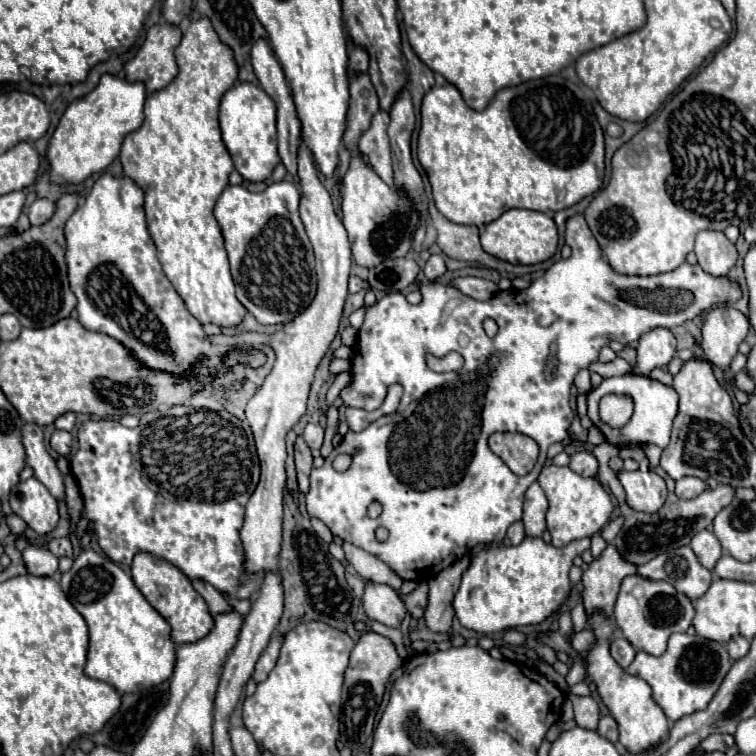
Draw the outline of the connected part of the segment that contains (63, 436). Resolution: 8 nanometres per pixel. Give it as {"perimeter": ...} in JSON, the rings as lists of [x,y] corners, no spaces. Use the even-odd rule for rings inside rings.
{"perimeter":[[[54,431],[52,433],[52,439],[50,439],[50,445],[56,453],[60,455],[68,455],[70,453],[70,447],[72,447],[72,435],[68,431]]]}

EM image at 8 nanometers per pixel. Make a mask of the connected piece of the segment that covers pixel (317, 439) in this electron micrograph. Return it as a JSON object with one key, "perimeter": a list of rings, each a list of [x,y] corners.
{"perimeter":[[[308,423],[304,433],[302,433],[304,441],[308,443],[308,447],[312,449],[312,453],[318,453],[320,447],[322,447],[322,441],[324,441],[324,429],[320,425],[314,425],[314,423]]]}

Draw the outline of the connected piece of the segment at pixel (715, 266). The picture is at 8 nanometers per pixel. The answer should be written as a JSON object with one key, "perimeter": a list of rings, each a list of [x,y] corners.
{"perimeter":[[[722,231],[698,233],[694,253],[698,257],[698,265],[716,277],[726,275],[738,259],[736,245]]]}

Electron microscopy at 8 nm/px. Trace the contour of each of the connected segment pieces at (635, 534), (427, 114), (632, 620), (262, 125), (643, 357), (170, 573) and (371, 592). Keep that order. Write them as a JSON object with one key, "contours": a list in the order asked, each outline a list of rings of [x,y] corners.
{"contours":[[[[602,443],[598,447],[592,449],[592,455],[600,461],[600,469],[598,469],[598,475],[596,475],[596,481],[604,487],[608,487],[614,497],[618,499],[620,503],[620,511],[622,511],[622,517],[624,517],[624,525],[620,529],[620,533],[616,535],[614,539],[614,545],[618,547],[620,555],[624,555],[624,559],[628,559],[630,563],[634,565],[640,565],[640,563],[646,563],[648,559],[652,559],[654,555],[658,555],[660,551],[666,551],[666,549],[672,549],[672,547],[682,547],[682,545],[688,545],[692,535],[696,535],[698,531],[704,531],[704,529],[710,529],[714,517],[732,503],[734,495],[736,495],[736,489],[732,485],[718,485],[716,489],[710,489],[710,491],[704,491],[702,495],[690,499],[690,501],[682,501],[678,499],[674,493],[668,495],[668,501],[664,503],[664,507],[654,513],[654,515],[646,515],[646,513],[638,513],[634,511],[628,503],[626,503],[626,493],[624,493],[624,487],[620,485],[616,473],[608,467],[608,459],[618,455],[618,449],[612,447],[610,443]]],[[[550,75],[550,77],[542,77],[536,81],[526,81],[520,83],[516,87],[506,87],[500,89],[496,93],[496,97],[490,101],[490,105],[484,111],[474,111],[470,109],[460,91],[454,85],[444,85],[444,87],[432,87],[422,101],[422,127],[420,127],[420,135],[418,135],[418,161],[424,167],[430,185],[432,185],[432,195],[434,195],[434,203],[438,207],[438,211],[450,219],[452,223],[458,225],[486,225],[494,219],[498,219],[504,211],[508,209],[532,209],[532,211],[560,211],[566,207],[576,205],[578,201],[582,201],[584,197],[596,193],[602,187],[602,179],[604,179],[604,133],[602,127],[596,121],[596,115],[592,111],[592,101],[586,97],[586,93],[580,89],[578,83],[564,79],[560,75]]],[[[630,575],[622,581],[618,601],[614,605],[614,617],[624,637],[636,647],[636,651],[646,651],[650,655],[662,655],[666,651],[666,641],[672,633],[684,633],[694,619],[692,601],[678,593],[670,583],[644,579],[640,575]]],[[[236,83],[220,101],[220,129],[224,145],[234,161],[234,169],[250,183],[266,181],[280,163],[276,137],[276,105],[252,83]]],[[[656,327],[638,339],[638,359],[634,373],[648,375],[654,367],[664,367],[676,353],[676,337],[666,327]]],[[[138,553],[132,561],[132,579],[136,587],[142,591],[142,595],[148,599],[148,603],[170,623],[172,627],[172,641],[176,645],[180,643],[194,643],[208,635],[214,627],[214,617],[208,611],[208,605],[204,599],[194,591],[190,579],[178,571],[168,561],[156,559],[148,553]]],[[[366,583],[362,605],[370,619],[376,619],[388,627],[400,627],[406,615],[406,607],[398,591],[382,583]]]]}

